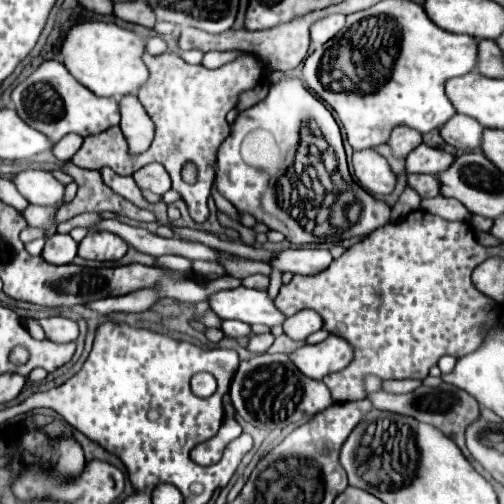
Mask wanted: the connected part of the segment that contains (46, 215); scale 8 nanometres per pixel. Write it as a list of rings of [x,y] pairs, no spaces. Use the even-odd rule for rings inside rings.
[[[28,206],[24,212],[22,212],[22,216],[24,216],[24,220],[30,224],[30,226],[46,226],[48,228],[48,232],[46,232],[46,236],[52,236],[54,232],[56,232],[56,228],[54,228],[54,224],[52,224],[52,216],[54,216],[54,212],[56,212],[58,208],[44,208],[44,206]]]

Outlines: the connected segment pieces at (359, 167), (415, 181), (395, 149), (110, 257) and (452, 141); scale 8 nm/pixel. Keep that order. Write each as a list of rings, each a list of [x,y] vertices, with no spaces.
[[[360,150],[352,156],[354,174],[360,186],[372,196],[386,196],[396,188],[396,174],[388,160],[374,150]]]
[[[408,174],[408,184],[422,198],[432,198],[432,196],[440,194],[440,180],[432,174]]]
[[[396,126],[388,138],[388,146],[392,148],[392,154],[396,158],[406,158],[420,142],[422,142],[422,134],[406,126]]]
[[[90,232],[78,246],[78,256],[88,260],[116,262],[128,252],[128,244],[114,232]]]
[[[464,114],[452,116],[452,120],[448,120],[440,130],[444,142],[458,150],[478,150],[482,132],[484,126],[478,120],[472,120]]]

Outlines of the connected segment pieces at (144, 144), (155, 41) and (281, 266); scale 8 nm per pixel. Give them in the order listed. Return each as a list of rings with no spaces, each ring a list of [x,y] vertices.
[[[124,96],[120,100],[120,114],[122,114],[120,128],[128,140],[130,152],[132,154],[144,152],[154,138],[154,124],[146,116],[140,100],[136,96]]]
[[[154,36],[154,38],[148,38],[148,46],[146,46],[146,50],[150,52],[150,54],[154,54],[154,56],[160,56],[160,54],[164,54],[166,52],[166,42],[160,38],[160,36]]]
[[[290,248],[278,252],[270,264],[280,272],[318,274],[326,270],[330,262],[332,262],[332,254],[328,248]]]

